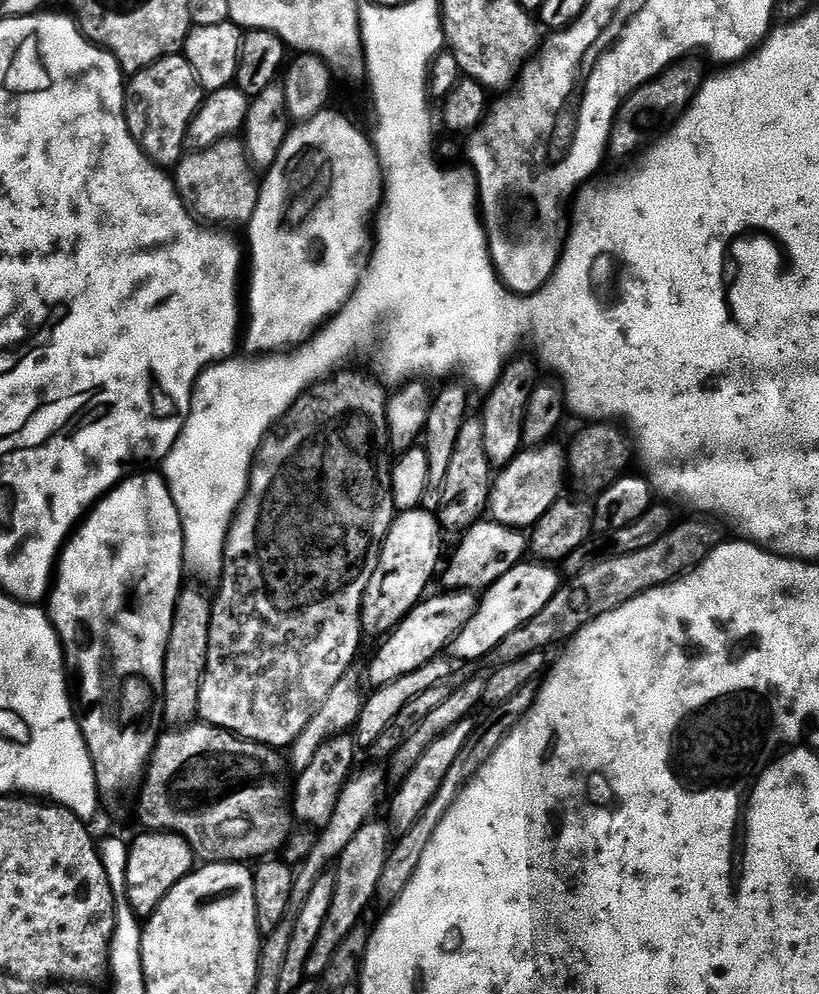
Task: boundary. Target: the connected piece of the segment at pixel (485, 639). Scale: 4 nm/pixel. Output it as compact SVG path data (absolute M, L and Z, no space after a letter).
M521 562L515 564L502 578L483 589L479 597L474 614L466 626L452 640L450 652L453 652L460 660L480 660L488 656L492 651L499 649L514 630L518 630L526 622L530 622L554 598L554 594L560 589L562 576L555 572L553 565L548 562L536 562L528 564Z

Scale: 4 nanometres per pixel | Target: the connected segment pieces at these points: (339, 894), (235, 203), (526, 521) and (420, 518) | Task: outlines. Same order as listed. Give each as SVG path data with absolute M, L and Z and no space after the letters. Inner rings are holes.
M378 818L365 821L363 826L350 838L346 850L342 850L335 861L334 902L330 902L330 914L326 914L326 922L322 922L322 934L318 934L318 942L314 942L314 950L304 967L309 977L324 976L326 966L330 966L330 958L334 950L338 950L338 942L342 942L342 938L346 938L346 934L350 934L350 930L354 930L354 926L361 923L363 916L360 915L367 910L372 896L374 900L377 895L382 870L386 866L390 851L390 839L388 840L390 828L385 821L384 824Z
M239 139L220 140L200 152L189 151L174 168L174 183L187 210L212 226L247 225L260 193L258 180L251 176L248 156ZM249 172L249 173L248 173ZM209 220L209 221L208 221Z
M551 442L537 443L525 447L513 460L499 469L492 486L490 516L499 524L521 530L531 529L554 506L554 502L565 491L566 448Z
M423 506L405 507L393 519L392 528L380 551L378 566L374 566L370 582L366 582L360 611L360 622L365 629L378 628L384 622L395 623L407 614L413 604L420 603L429 591L428 583L432 580L436 558L440 554L440 532L442 525L439 519Z

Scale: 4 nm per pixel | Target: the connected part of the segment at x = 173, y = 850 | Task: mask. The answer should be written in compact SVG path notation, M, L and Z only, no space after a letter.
M141 831L136 841L131 841L128 849L128 865L126 866L126 890L130 906L137 918L147 918L158 910L162 898L170 894L170 890L188 873L193 871L194 853L192 847L182 836L175 832Z

